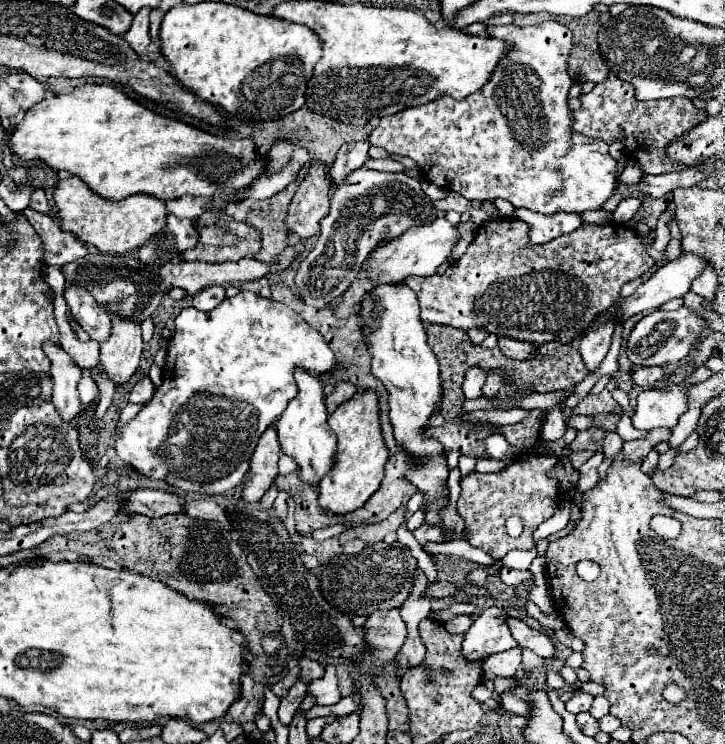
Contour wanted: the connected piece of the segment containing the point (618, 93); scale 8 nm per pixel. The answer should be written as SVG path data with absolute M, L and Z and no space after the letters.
M612 73L604 83L598 83L588 95L580 95L580 101L582 101L582 107L578 111L574 111L572 129L578 133L584 133L588 137L604 139L606 143L612 143L612 139L622 135L624 143L626 143L624 155L640 161L644 173L650 173L650 175L662 175L668 171L684 169L684 165L666 161L664 149L666 149L668 141L676 139L678 135L696 127L702 119L706 119L706 111L696 109L692 105L692 101L686 97L636 101L632 85L628 85L626 81L620 81Z

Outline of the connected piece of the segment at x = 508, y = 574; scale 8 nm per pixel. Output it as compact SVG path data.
M503 566L498 573L498 577L500 577L506 585L516 587L516 585L524 583L526 579L530 579L532 575L530 575L530 571L518 571L516 569Z

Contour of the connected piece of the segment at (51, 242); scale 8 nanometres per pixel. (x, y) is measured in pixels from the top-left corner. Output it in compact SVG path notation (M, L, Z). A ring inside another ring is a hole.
M26 207L24 215L32 223L36 233L42 237L44 251L46 251L44 259L48 265L62 267L62 265L76 261L88 253L86 247L72 233L64 233L50 215L38 213L32 207Z

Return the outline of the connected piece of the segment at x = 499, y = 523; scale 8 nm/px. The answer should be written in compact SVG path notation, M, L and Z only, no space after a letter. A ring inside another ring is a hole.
M534 449L522 451L508 467L500 473L470 473L460 481L462 495L458 499L458 513L466 521L466 537L474 547L480 547L494 559L502 559L512 549L534 549L532 533L538 525L550 519L560 503L564 501L564 489L550 471L556 467L558 459L550 455L540 455ZM510 515L524 519L524 533L512 539L506 533L504 521Z

